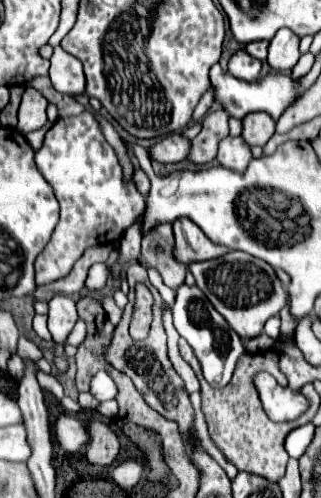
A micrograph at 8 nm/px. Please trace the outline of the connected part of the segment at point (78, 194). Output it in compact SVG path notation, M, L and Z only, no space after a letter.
M84 111L76 117L58 119L46 133L44 145L36 151L36 165L44 179L54 187L60 203L60 221L44 251L36 257L36 285L66 277L72 265L90 245L112 245L144 213L146 199L134 181L124 181L120 159L106 143L94 115Z

